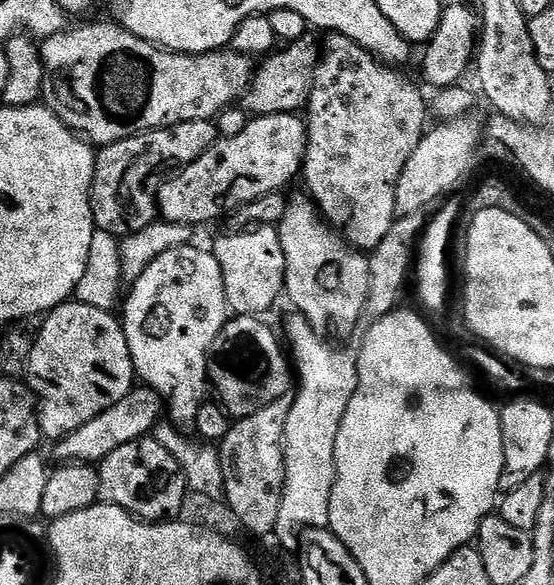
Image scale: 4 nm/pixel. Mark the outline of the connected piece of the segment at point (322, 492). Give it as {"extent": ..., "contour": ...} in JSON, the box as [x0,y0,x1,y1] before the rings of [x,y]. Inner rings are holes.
{"extent":[279,313,359,529],"contour":[[[291,313],[288,317],[285,343],[297,376],[299,392],[295,399],[290,400],[291,408],[285,421],[285,485],[279,517],[284,524],[298,529],[326,528],[329,524],[329,501],[335,484],[337,429],[341,429],[341,417],[345,417],[345,409],[359,384],[359,369],[353,362],[352,352],[350,355],[347,351],[330,347],[327,344],[330,342],[320,338],[307,324],[304,315]]]}

